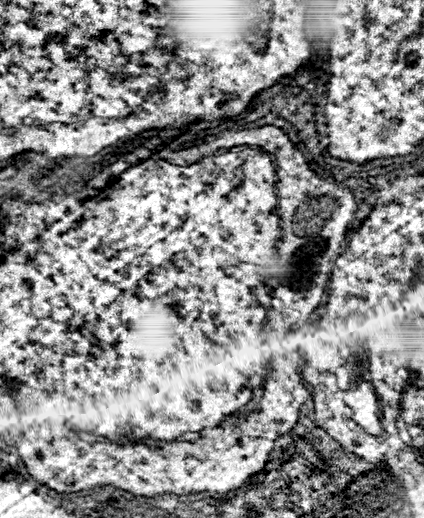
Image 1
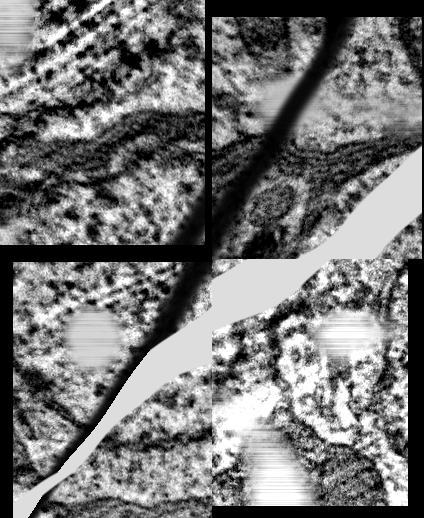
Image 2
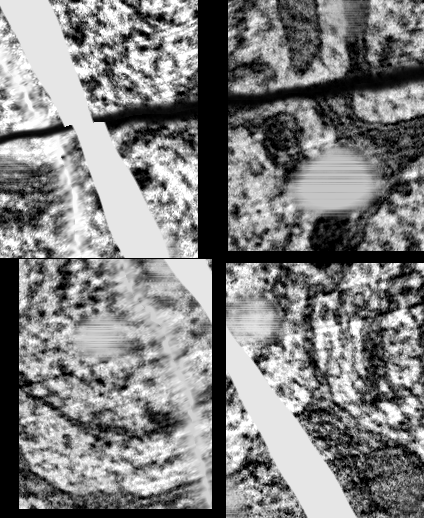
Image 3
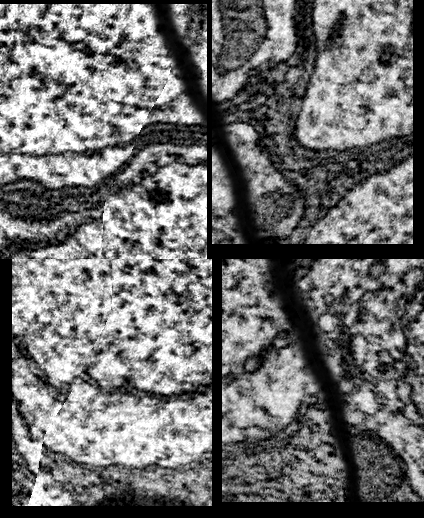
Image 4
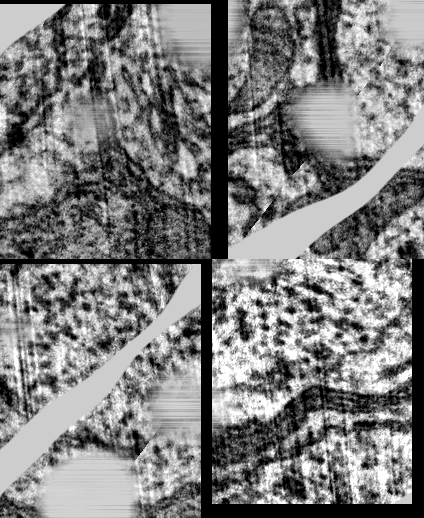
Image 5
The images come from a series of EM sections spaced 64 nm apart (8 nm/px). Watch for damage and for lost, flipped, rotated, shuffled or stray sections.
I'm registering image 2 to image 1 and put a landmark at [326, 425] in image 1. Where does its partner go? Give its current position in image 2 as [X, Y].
[300, 420]

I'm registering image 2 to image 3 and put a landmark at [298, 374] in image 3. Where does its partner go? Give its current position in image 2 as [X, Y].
[260, 389]

